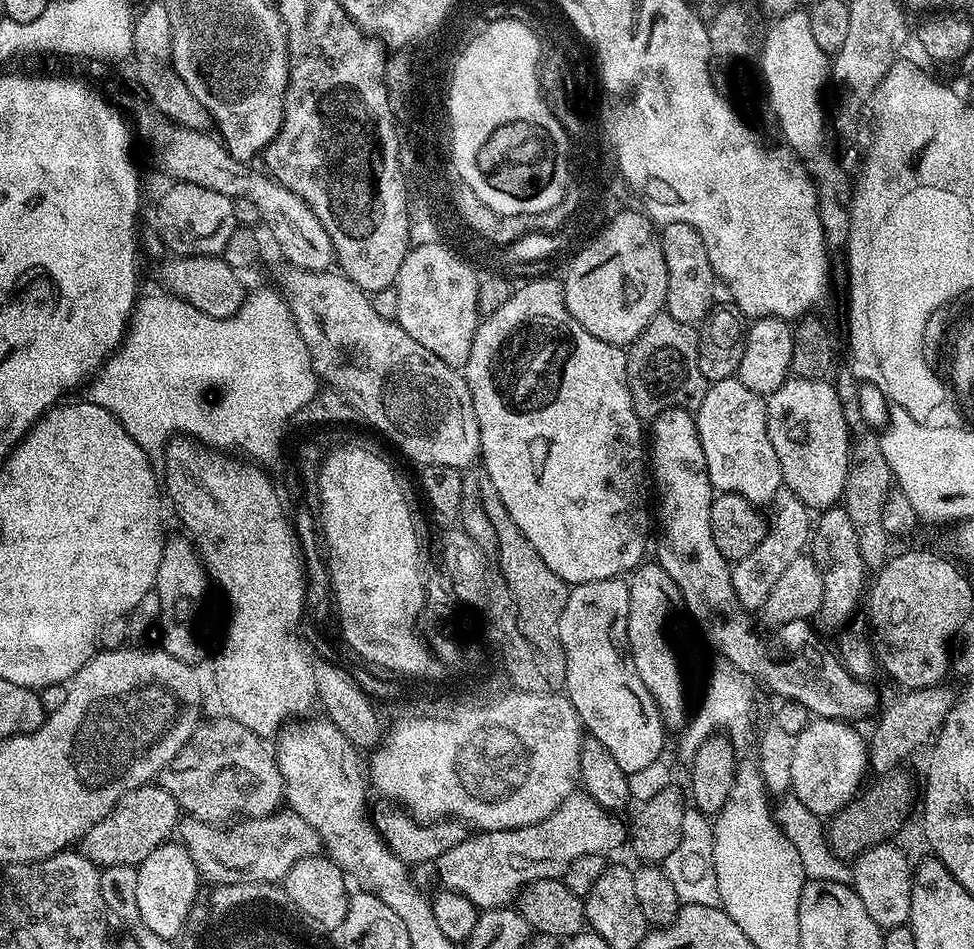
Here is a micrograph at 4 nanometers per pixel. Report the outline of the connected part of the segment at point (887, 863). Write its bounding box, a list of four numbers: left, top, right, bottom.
[850,842,913,930]

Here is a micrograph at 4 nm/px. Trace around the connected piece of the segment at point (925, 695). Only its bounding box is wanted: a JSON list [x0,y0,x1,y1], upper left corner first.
[867,688,957,774]

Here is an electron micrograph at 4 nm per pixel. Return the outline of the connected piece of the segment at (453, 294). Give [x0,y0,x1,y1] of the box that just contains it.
[394,247,482,370]

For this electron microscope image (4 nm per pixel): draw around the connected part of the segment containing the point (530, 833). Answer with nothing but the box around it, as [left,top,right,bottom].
[434,791,626,910]

